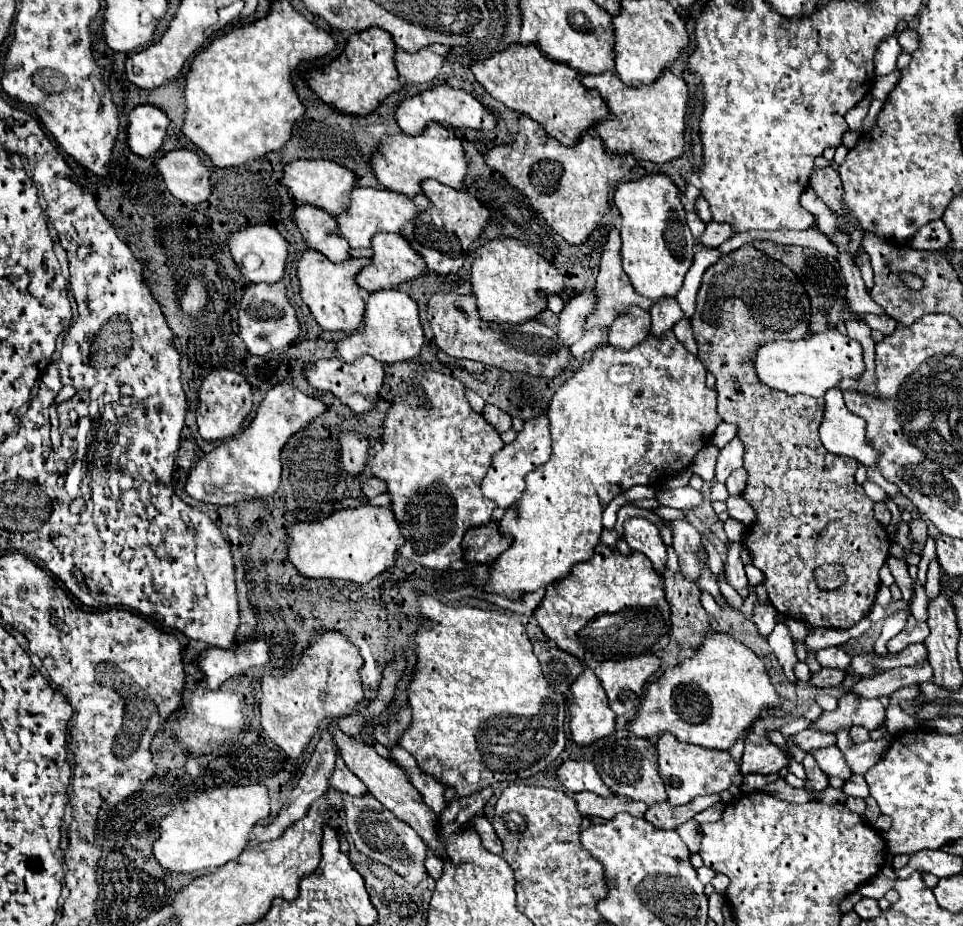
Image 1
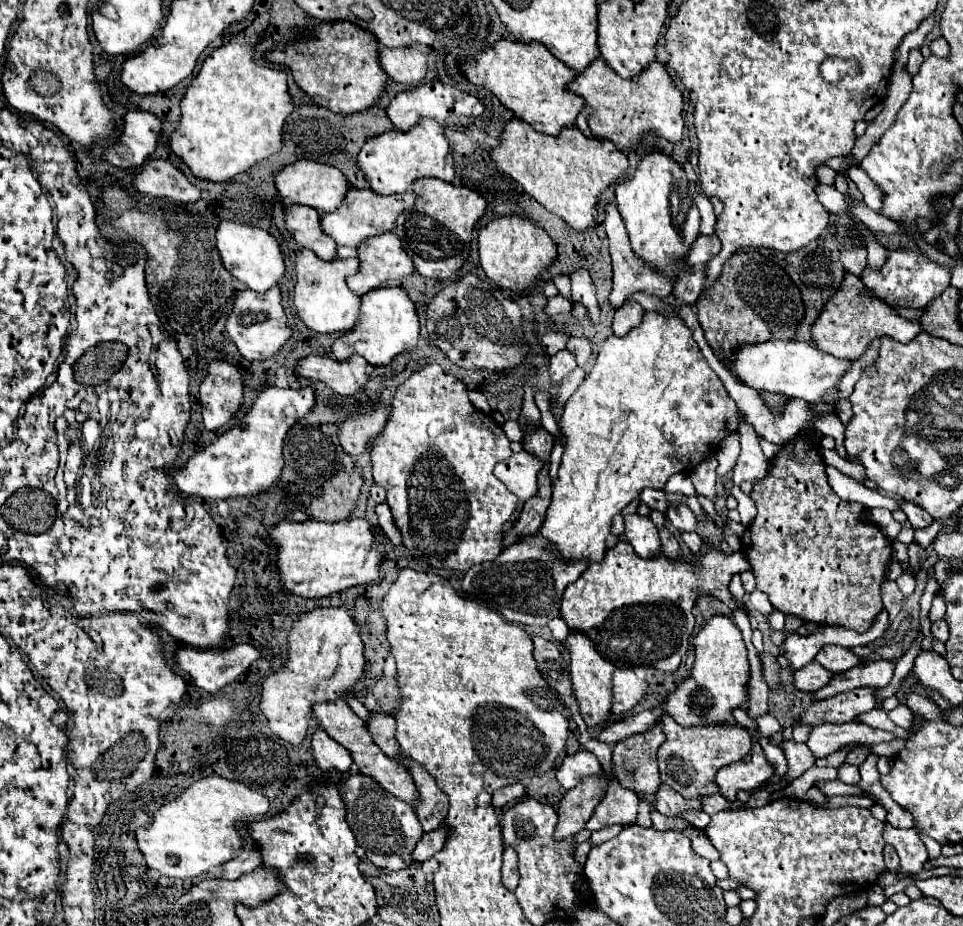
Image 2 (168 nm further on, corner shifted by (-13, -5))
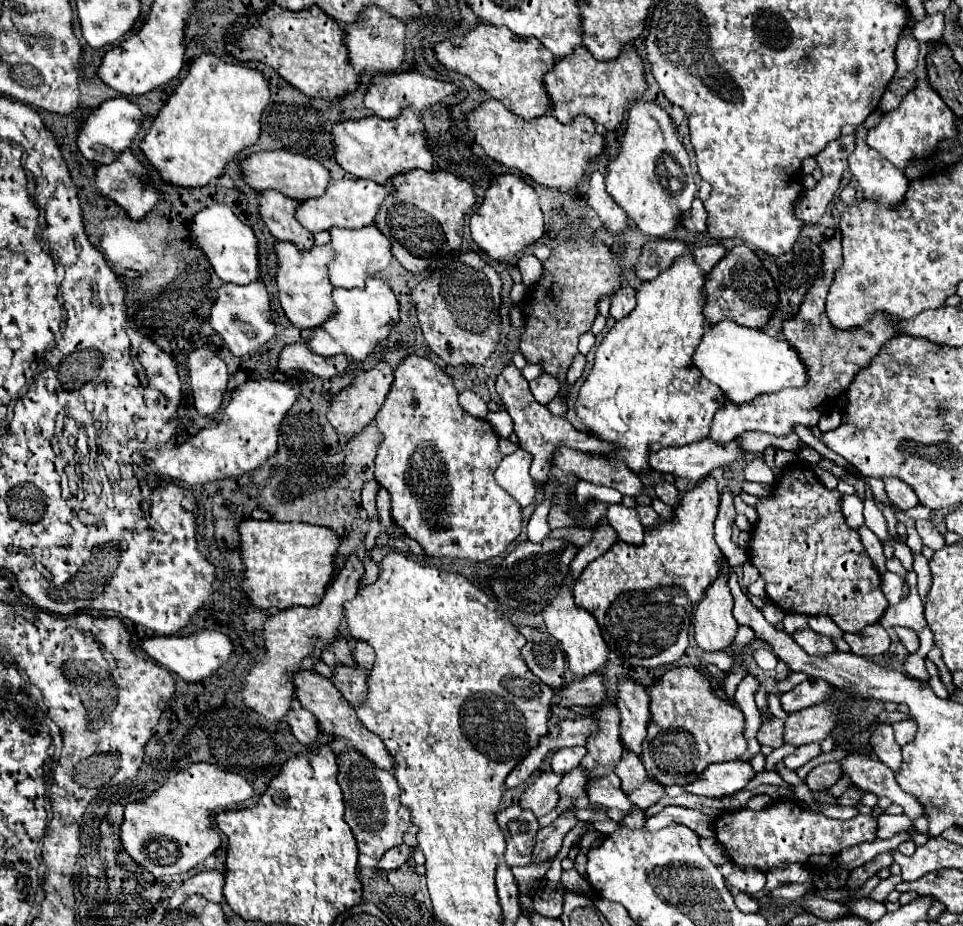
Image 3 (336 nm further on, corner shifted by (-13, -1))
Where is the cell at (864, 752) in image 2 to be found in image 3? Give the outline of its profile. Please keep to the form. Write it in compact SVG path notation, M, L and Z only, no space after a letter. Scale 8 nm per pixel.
M827 762L821 766L815 766L809 776L805 778L809 790L817 790L821 786L833 786L841 778L841 764L839 762Z

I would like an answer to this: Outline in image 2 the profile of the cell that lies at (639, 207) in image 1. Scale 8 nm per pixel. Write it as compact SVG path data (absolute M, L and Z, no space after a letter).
M655 148L641 158L633 176L615 186L615 204L625 222L633 250L673 280L679 278L679 268L689 268L683 256L699 236L695 196L697 188L687 180L683 168L671 156Z

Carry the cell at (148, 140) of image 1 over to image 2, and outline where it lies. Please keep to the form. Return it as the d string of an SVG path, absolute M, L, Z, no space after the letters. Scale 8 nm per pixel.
M129 112L123 116L123 130L117 144L103 150L103 160L119 166L141 166L157 144L161 120L151 112Z

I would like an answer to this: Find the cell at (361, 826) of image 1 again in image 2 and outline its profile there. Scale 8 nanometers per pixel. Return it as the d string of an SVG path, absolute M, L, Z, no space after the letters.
M361 772L349 774L345 778L343 800L347 808L347 824L357 838L357 844L365 850L369 862L387 870L403 870L413 864L411 852L423 836L423 830L415 810L407 802L395 798L373 778L367 778Z

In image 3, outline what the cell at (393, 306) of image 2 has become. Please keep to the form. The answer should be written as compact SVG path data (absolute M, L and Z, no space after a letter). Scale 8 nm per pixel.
M367 278L365 288L335 288L333 302L337 306L335 318L319 326L309 342L309 348L321 356L335 356L335 354L351 354L355 360L363 362L371 356L381 344L381 340L389 338L393 326L399 322L399 302L387 282L379 278Z

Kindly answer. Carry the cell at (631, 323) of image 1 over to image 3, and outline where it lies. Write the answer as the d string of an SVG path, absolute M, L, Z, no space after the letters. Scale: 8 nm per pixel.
M623 286L611 298L611 316L615 320L623 320L635 308L635 290L631 286Z

